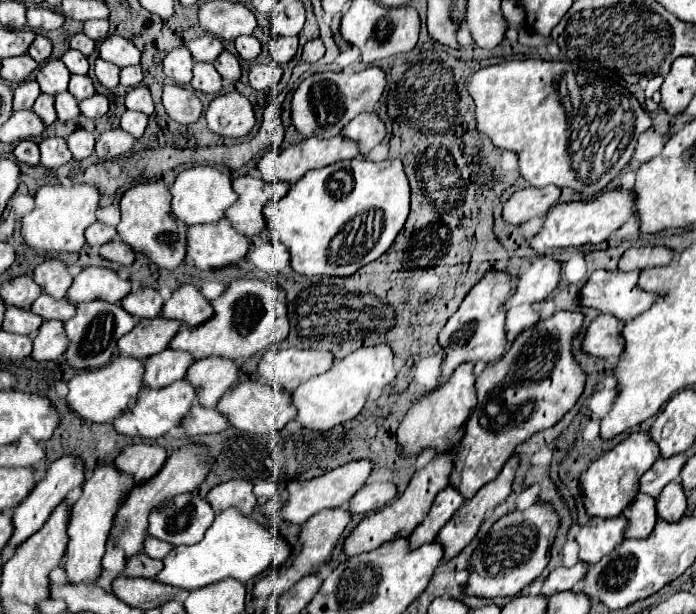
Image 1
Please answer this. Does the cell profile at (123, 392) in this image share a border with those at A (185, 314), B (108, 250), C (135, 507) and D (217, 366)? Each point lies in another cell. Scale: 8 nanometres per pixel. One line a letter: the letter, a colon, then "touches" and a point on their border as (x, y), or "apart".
A: apart
B: apart
C: apart
D: apart

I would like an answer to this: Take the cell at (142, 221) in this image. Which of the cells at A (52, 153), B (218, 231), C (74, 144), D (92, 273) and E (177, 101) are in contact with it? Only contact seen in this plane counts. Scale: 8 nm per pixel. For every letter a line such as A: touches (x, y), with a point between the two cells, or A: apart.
A: apart
B: touches (186, 244)
C: apart
D: apart
E: apart

